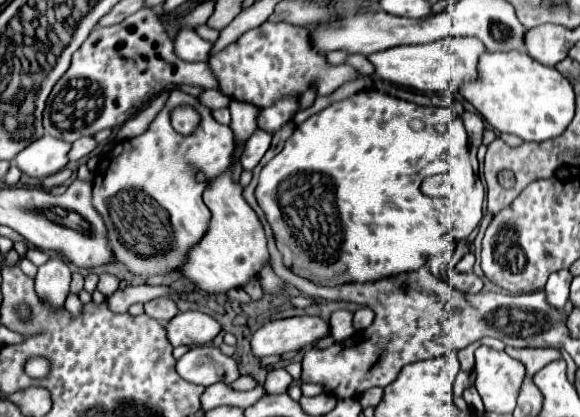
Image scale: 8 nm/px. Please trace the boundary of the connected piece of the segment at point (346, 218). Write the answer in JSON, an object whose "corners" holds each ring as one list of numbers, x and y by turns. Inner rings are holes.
{"corners":[[362,90,352,94,346,100,334,102,318,114,312,114,300,126,296,126,294,134,286,140,280,154,276,154,260,172,260,182,256,188,256,200,264,210,276,238,276,246,284,256,286,266,290,266,298,276,304,276,318,284,342,284,342,282,368,282,372,278,382,278,386,274,400,274,406,270,418,270,430,256,440,256,450,244,450,232,442,232,442,222,434,220,434,198,428,198,420,192,420,184,424,178,442,174,448,170,440,168,440,160,468,156,468,136,462,124,462,118,456,116,450,108,434,108,434,106,418,106,400,98,394,98,380,90]]}

